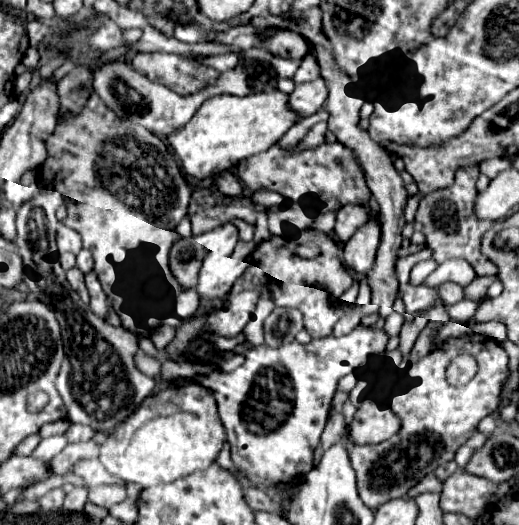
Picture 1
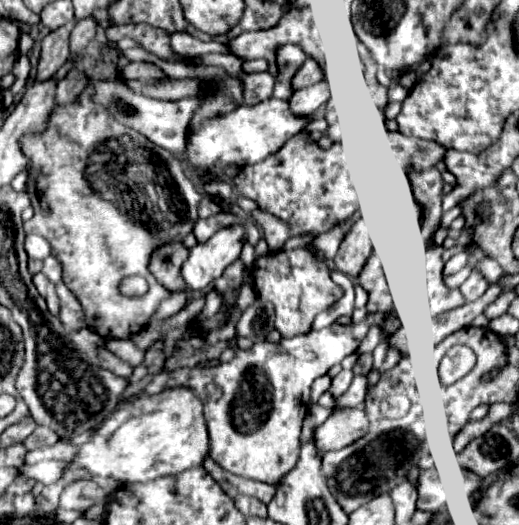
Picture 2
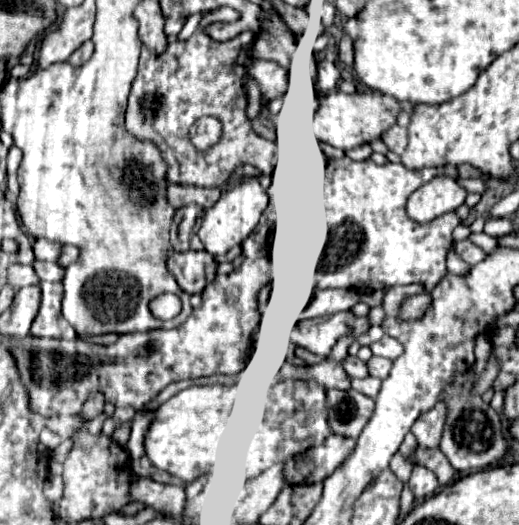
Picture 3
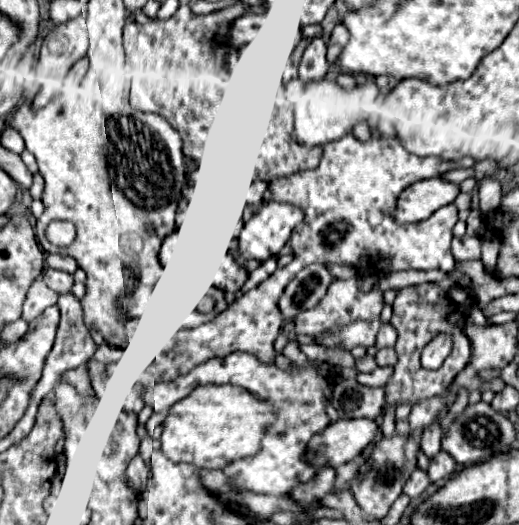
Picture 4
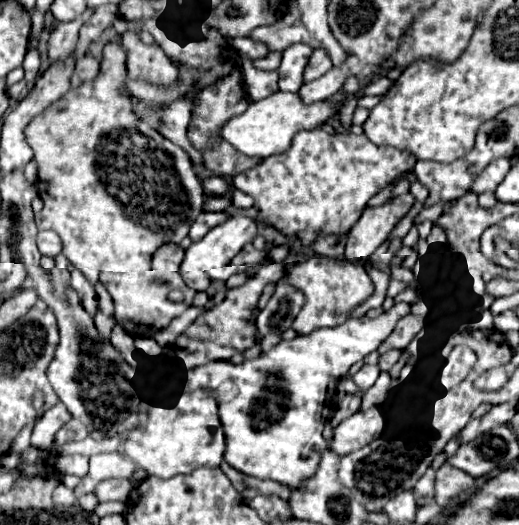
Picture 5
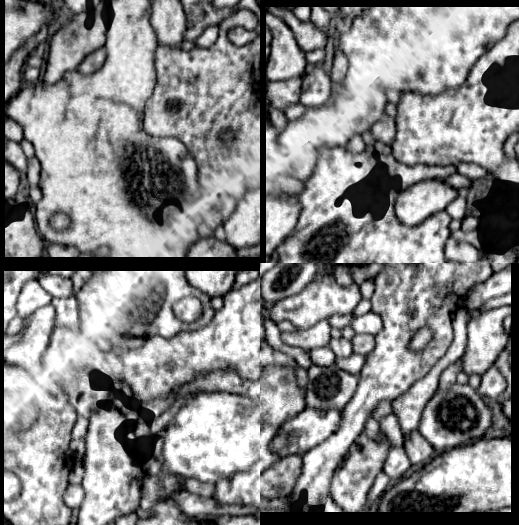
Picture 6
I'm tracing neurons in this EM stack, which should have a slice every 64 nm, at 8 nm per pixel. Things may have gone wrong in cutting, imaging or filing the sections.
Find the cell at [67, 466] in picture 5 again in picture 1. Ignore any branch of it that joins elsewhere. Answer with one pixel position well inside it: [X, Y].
[93, 472]

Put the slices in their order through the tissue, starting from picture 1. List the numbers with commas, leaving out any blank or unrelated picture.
1, 2, 5, 4, 6, 3

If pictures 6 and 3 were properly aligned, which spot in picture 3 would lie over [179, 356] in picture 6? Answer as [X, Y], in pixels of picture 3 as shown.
[156, 352]

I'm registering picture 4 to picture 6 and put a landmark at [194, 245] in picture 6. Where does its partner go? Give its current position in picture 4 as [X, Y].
[167, 239]

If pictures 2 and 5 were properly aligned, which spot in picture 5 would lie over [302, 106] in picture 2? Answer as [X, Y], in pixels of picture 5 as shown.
[308, 100]

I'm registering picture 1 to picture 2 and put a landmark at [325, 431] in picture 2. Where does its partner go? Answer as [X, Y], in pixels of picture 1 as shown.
[350, 430]

